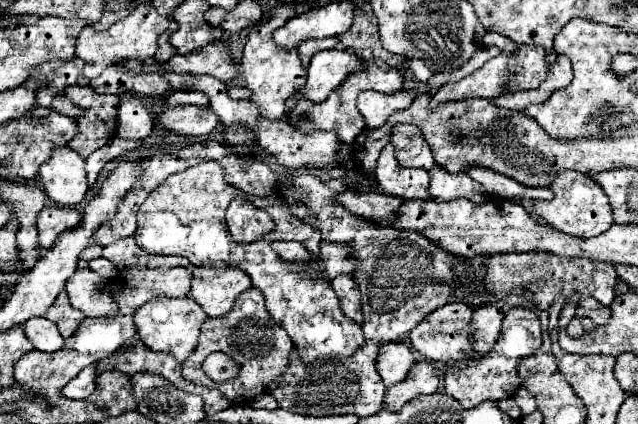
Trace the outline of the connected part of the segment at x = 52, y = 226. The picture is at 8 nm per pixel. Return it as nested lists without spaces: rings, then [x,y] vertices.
[[[45,207],[37,217],[39,227],[39,243],[43,249],[51,249],[55,245],[59,233],[67,229],[75,229],[81,223],[81,213],[71,207]]]

